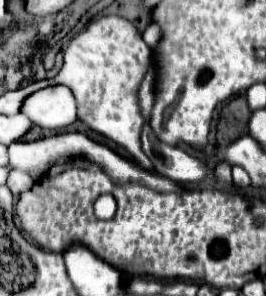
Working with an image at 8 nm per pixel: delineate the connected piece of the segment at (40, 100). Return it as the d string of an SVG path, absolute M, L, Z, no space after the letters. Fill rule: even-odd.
M53 85L33 93L21 113L33 119L37 127L59 131L77 121L77 101L69 87Z

